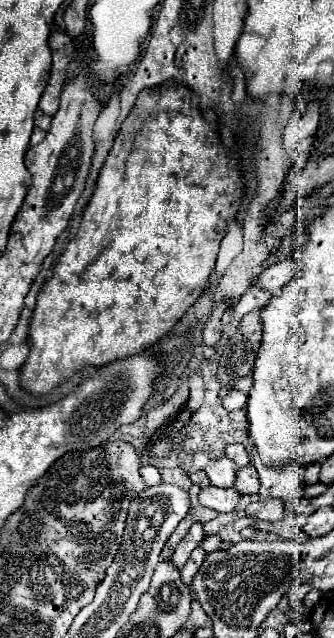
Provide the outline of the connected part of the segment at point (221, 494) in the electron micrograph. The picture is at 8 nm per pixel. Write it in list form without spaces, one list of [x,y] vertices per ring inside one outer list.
[[[209,486],[199,492],[199,504],[213,508],[215,512],[233,512],[239,502],[239,492],[235,488]]]

